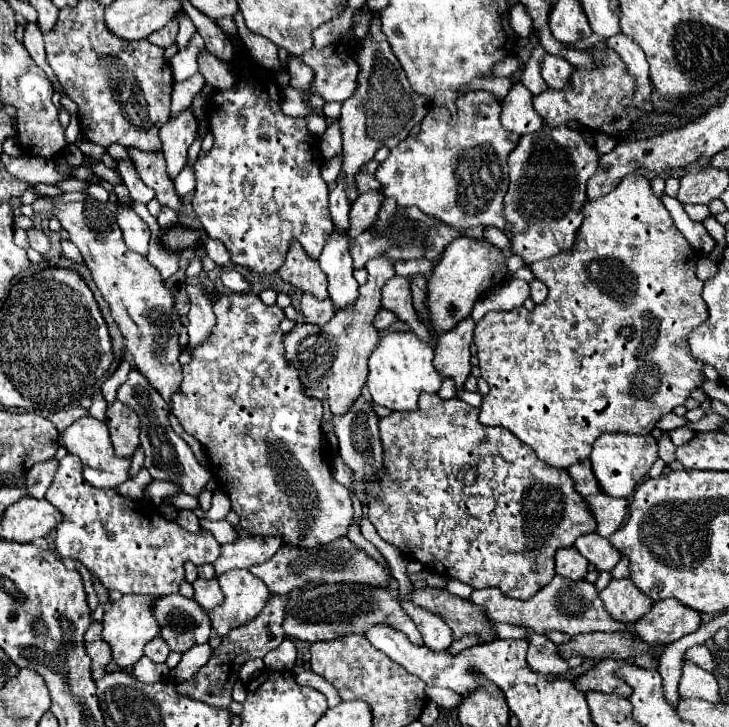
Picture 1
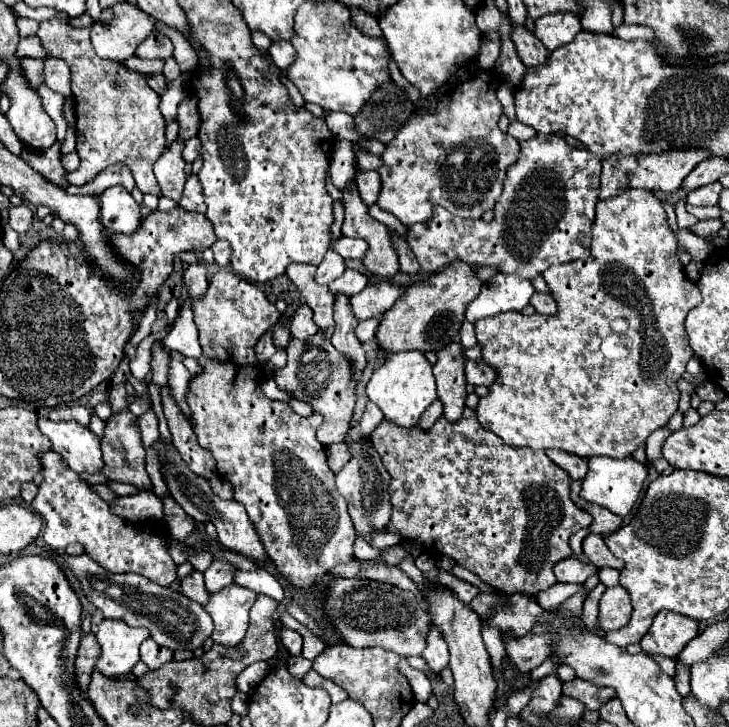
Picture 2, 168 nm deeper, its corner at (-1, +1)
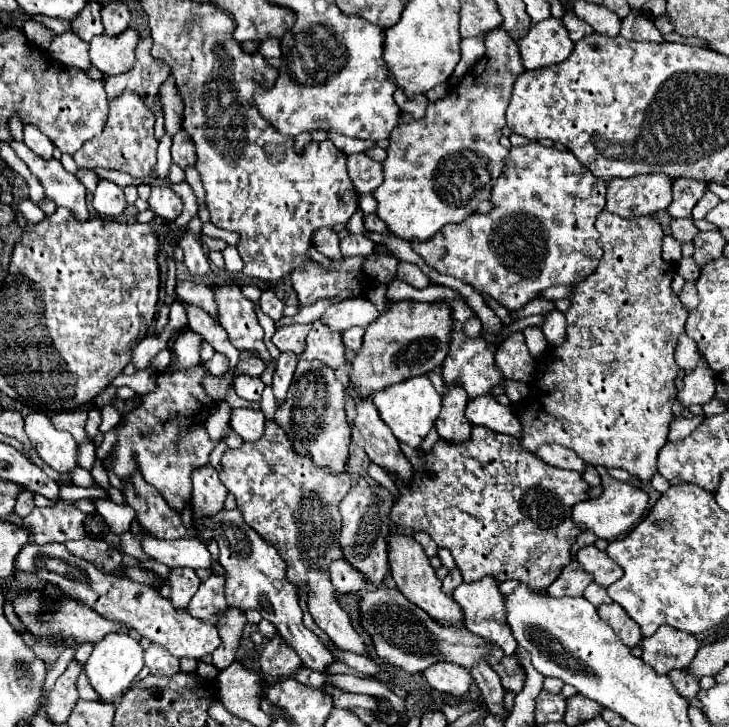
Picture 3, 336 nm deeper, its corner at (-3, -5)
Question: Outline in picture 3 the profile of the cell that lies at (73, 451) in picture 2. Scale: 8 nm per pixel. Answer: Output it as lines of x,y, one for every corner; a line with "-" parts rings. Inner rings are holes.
33,412
25,416
25,434
39,458
57,472
69,474
77,466
77,444
67,432
53,428
49,416

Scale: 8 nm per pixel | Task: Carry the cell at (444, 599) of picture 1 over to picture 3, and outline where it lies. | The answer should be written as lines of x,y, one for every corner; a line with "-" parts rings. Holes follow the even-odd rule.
335,560
335,564
331,564
329,578
331,578
333,588
337,592
341,592
341,594
357,592
357,590
369,590
371,588
371,584
363,578
363,574
359,574
359,570
355,570
345,560

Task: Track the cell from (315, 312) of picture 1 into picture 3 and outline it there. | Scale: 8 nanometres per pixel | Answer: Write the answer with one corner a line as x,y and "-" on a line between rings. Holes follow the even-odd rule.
291,324
281,326
273,334
271,342
279,348
279,352
295,352
297,356
305,350
305,338
311,330
311,324

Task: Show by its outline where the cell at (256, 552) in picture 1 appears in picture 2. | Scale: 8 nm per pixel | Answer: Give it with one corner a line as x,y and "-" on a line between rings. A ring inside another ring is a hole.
213,558
211,566
209,566
209,568
205,570
205,574
203,574
203,576
205,576
205,586
207,586
207,590
213,594
213,592
217,592
217,590
233,584
235,572
237,572
237,568
235,568
231,562
227,562
227,560
223,560
223,558

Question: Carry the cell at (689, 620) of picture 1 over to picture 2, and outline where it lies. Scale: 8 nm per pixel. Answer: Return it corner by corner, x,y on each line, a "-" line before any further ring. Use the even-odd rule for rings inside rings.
661,610
639,644
647,654
663,654
675,658
681,654
681,648
685,648
685,644
689,644
689,640
693,640
697,634
699,624
695,620
669,610

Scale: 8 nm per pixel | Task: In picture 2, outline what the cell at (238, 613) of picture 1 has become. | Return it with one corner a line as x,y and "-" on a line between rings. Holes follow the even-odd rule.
231,584
221,592
211,594
205,610
211,614
215,644
235,646
243,640
249,626
249,608
255,602
255,592
239,584

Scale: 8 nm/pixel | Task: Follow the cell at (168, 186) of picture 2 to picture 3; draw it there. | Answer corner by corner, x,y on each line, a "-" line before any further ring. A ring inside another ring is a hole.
153,186
151,196
149,196
149,208
153,210
155,218
173,222
181,214
183,202
169,186

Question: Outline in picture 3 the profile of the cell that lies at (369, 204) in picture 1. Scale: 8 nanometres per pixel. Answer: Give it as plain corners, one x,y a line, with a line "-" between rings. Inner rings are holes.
351,154
347,158
347,172
359,194
371,194
383,182
383,166
367,154

